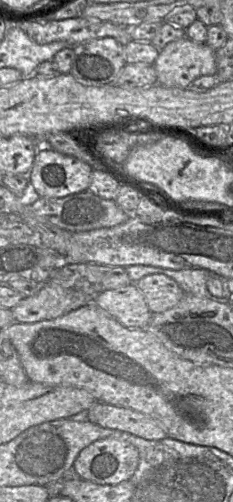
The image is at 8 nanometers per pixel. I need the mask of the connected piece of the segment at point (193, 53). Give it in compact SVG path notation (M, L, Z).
M187 37L172 41L160 49L153 63L161 85L189 88L200 76L217 72L215 50Z

